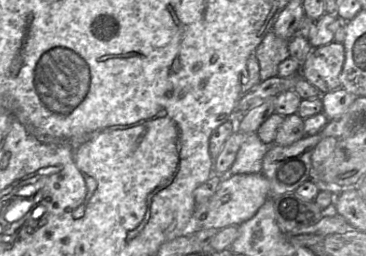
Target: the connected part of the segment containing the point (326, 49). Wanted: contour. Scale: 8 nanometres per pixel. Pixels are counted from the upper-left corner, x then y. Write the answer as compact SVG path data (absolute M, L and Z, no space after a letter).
M332 41L313 48L302 62L300 74L314 85L321 94L341 87L340 73L345 60L343 43Z

